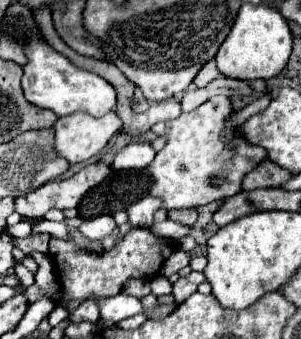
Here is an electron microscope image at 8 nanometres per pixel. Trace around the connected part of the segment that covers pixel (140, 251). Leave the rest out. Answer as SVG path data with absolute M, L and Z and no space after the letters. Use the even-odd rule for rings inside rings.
M68 227L68 231L72 235L68 241L50 237L48 255L54 263L62 291L70 297L70 303L68 303L70 311L76 309L76 305L82 303L88 295L110 297L110 295L118 295L124 283L130 279L146 279L146 281L154 279L160 273L162 263L178 249L178 243L172 239L156 237L150 229L144 229L144 227L132 227L118 245L114 245L108 251L96 253L88 245L92 241L88 241L76 227Z

